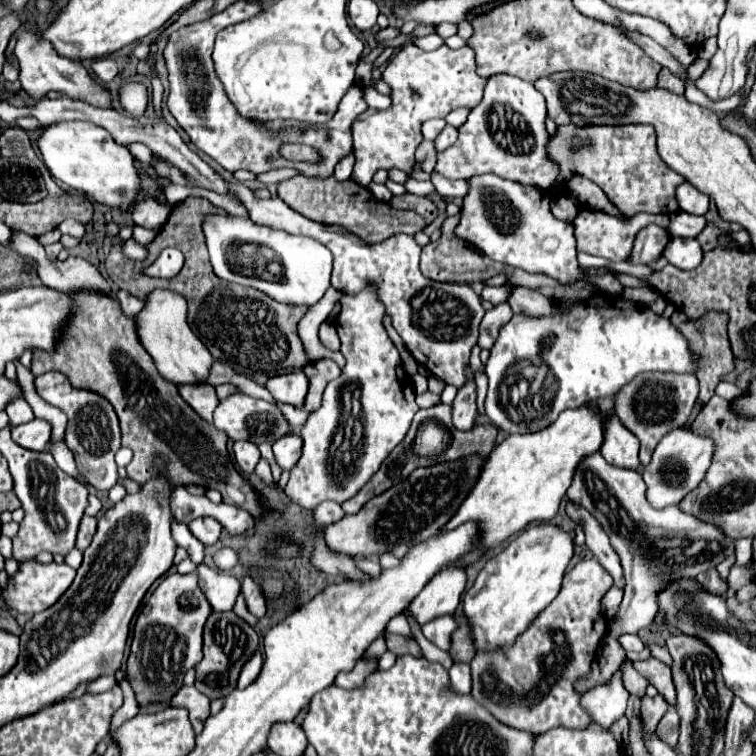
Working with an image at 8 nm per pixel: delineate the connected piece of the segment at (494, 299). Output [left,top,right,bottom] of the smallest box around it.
[481,283,511,305]

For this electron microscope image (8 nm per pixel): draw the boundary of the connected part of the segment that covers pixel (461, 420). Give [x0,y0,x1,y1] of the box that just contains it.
[453,367,477,429]

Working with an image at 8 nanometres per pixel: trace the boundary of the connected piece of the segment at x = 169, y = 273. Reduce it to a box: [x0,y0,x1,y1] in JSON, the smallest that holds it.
[145,247,184,279]

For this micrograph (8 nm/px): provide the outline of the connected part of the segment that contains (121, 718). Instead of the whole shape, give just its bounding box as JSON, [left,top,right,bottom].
[109,679,139,733]

